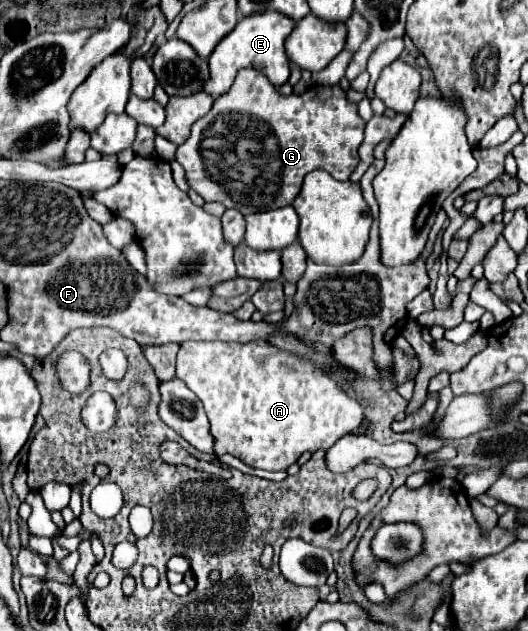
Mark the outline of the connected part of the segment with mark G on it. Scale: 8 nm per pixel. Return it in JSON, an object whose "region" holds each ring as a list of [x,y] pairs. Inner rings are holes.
{"region":[[[244,69],[236,75],[230,91],[216,97],[210,113],[192,125],[192,135],[178,147],[176,161],[184,167],[190,189],[200,193],[204,201],[220,201],[226,207],[234,207],[248,215],[290,205],[300,193],[304,175],[312,169],[324,169],[338,181],[348,181],[360,159],[358,145],[364,139],[364,127],[366,121],[338,85],[318,85],[302,95],[292,93],[284,97],[264,75],[260,75],[260,71]],[[228,113],[242,117],[238,127],[244,127],[246,119],[260,121],[260,125],[256,125],[258,131],[254,131],[252,137],[244,131],[236,135],[236,139],[264,139],[262,153],[240,147],[240,141],[226,155],[204,149],[204,131],[216,117]]]}

